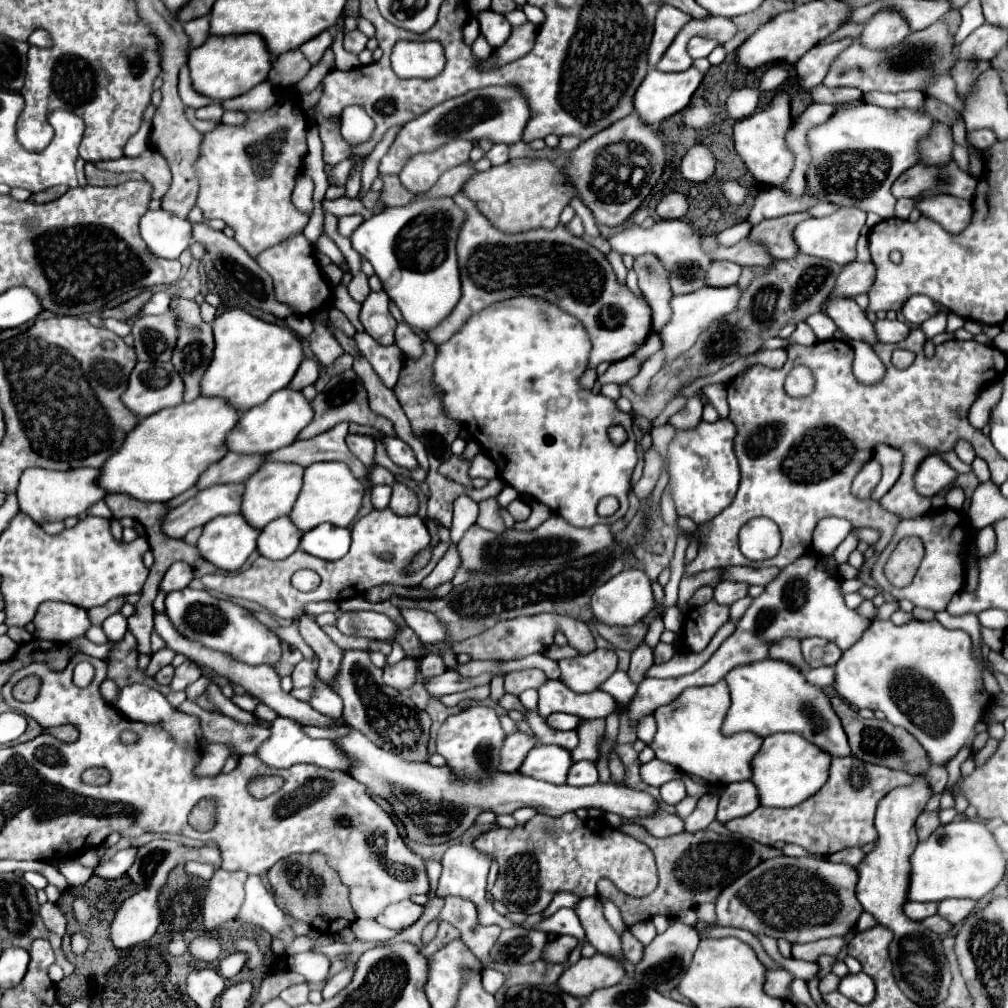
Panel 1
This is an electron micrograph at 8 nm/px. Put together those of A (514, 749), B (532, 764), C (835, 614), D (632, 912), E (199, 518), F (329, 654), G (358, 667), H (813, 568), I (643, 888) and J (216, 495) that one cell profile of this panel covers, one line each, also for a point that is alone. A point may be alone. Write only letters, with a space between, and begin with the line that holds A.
A
B
C H
D
E J
F
G
I

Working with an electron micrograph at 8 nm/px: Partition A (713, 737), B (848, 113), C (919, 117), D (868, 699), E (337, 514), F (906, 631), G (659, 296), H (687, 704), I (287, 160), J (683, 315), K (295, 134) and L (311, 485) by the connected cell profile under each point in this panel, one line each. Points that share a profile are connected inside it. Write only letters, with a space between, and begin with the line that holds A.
A H
B C
D F
E L
G
I K
J

